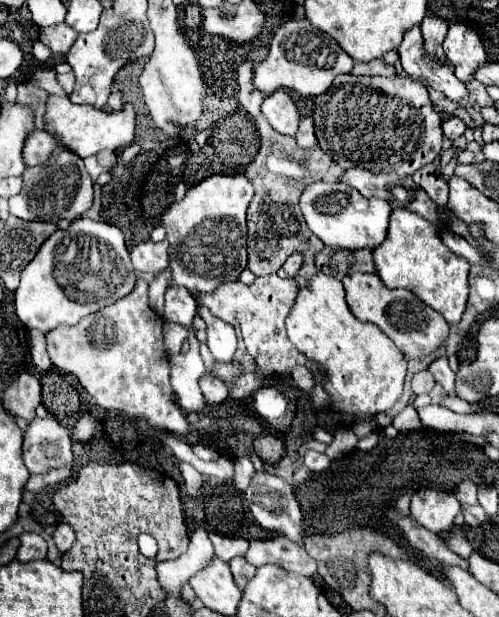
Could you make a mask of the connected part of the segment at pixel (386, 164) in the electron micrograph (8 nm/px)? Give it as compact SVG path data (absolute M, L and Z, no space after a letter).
M339 74L335 76L327 92L315 98L313 118L315 118L315 132L317 132L319 146L325 152L329 152L343 170L361 166L361 168L369 168L371 172L397 172L399 176L413 176L415 170L433 162L439 156L441 144L443 144L441 118L433 110L429 92L423 86L423 82L411 80L411 78Z

